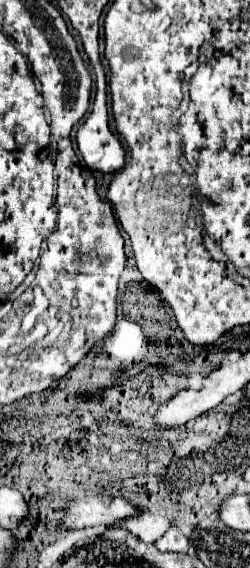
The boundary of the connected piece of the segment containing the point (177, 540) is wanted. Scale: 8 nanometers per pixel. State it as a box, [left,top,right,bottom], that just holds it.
[155,528,187,552]

